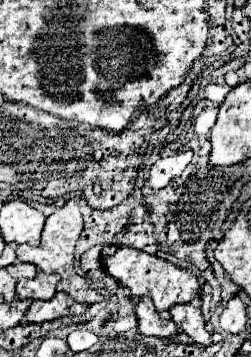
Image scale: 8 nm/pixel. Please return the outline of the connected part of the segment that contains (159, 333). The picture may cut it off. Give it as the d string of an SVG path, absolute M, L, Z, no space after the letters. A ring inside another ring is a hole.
M143 297L139 301L139 305L135 307L135 315L137 315L137 329L141 335L149 335L149 337L173 337L177 333L177 325L171 319L163 319L155 307L153 301L149 297Z

